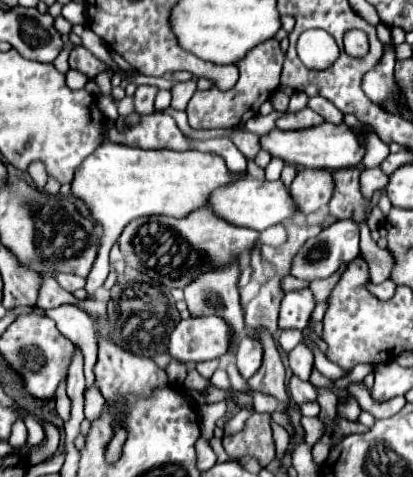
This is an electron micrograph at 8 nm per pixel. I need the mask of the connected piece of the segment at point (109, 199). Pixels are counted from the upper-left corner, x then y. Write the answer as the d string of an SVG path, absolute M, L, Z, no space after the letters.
M102 143L78 169L72 179L72 195L82 199L92 213L92 219L102 225L102 245L98 259L86 277L88 299L108 277L108 253L118 241L122 229L138 217L146 215L170 215L186 217L194 209L202 207L208 195L230 181L242 179L226 169L222 157L200 151L172 151L172 149L140 149L116 143Z

